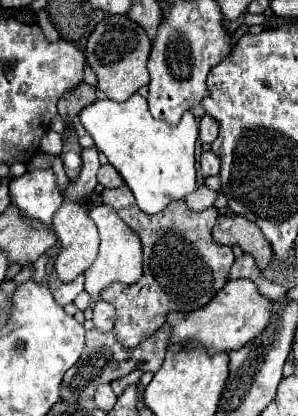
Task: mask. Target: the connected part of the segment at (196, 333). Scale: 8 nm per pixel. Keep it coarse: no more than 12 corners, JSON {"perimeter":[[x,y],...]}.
{"perimeter":[[228,280],[200,310],[172,312],[170,342],[230,352],[262,334],[272,300]]}

